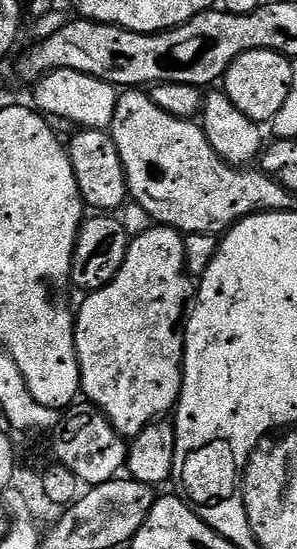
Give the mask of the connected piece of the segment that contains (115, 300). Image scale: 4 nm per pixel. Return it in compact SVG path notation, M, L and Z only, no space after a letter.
M151 227L155 228L128 243L117 278L101 290L86 293L83 305L74 313L82 395L91 399L88 401L109 418L124 438L134 438L156 420L164 419L178 405L183 389L183 327L193 296L193 280L187 275L184 237L179 229Z

